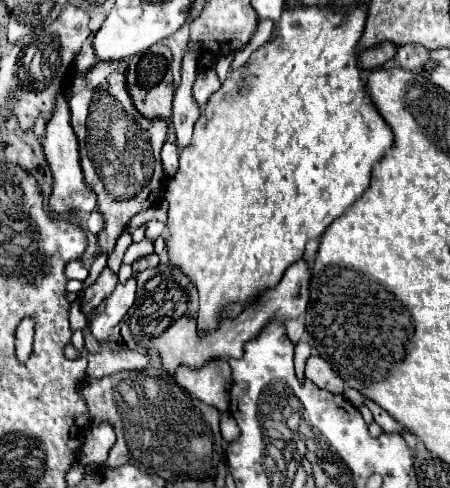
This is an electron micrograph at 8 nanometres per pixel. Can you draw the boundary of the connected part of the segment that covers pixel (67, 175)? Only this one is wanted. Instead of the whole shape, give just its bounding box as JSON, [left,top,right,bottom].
[44,94,96,214]

